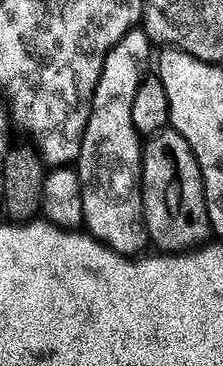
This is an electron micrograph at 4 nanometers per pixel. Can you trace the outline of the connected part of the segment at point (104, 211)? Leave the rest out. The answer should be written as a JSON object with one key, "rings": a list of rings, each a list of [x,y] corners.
{"rings":[[[130,29],[105,54],[99,81],[93,90],[83,145],[77,154],[75,170],[81,182],[83,227],[105,247],[120,255],[136,256],[147,247],[145,218],[141,212],[142,136],[131,121],[135,89],[151,67],[151,44],[143,29]]]}

